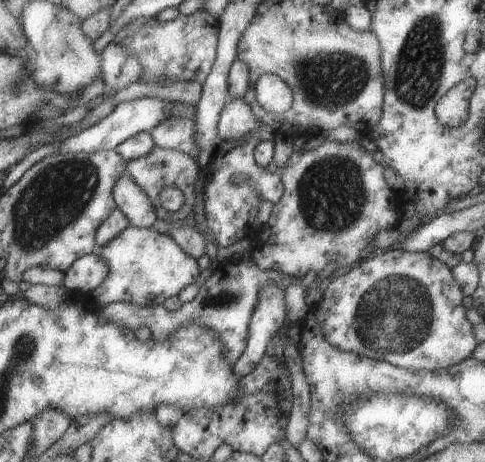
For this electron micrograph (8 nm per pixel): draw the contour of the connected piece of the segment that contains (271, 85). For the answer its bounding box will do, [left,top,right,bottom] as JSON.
[255,74,294,114]

